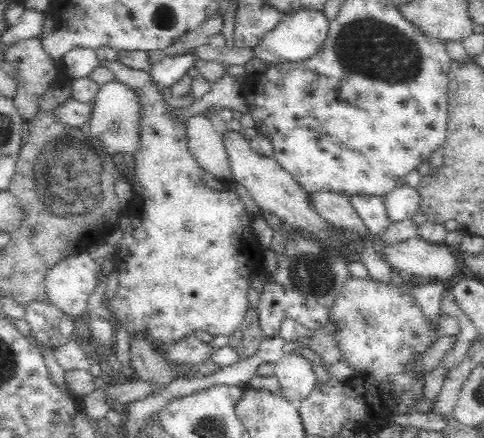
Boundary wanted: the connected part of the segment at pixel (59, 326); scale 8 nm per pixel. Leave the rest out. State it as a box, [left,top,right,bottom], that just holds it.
[26,302,77,348]

